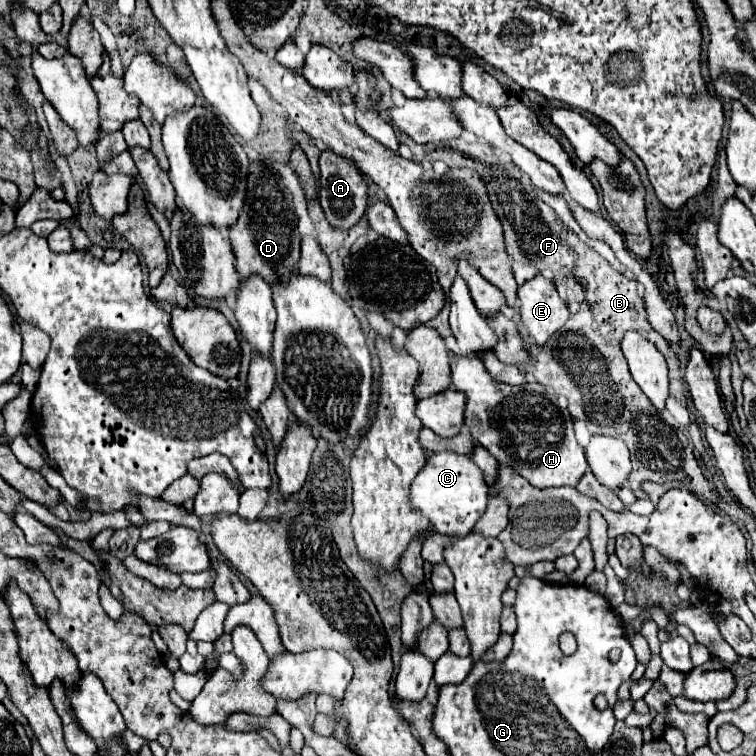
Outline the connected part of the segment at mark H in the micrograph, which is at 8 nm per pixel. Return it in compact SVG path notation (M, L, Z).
M455 355L451 359L451 387L455 391L463 391L467 397L465 407L465 425L469 427L473 439L485 447L499 465L507 465L515 469L521 477L525 477L533 487L563 487L563 485L577 485L577 481L587 471L587 459L583 447L577 443L573 433L573 423L561 423L557 413L551 415L549 403L533 403L533 387L531 383L525 385L507 385L493 381L487 373L483 361L477 357Z

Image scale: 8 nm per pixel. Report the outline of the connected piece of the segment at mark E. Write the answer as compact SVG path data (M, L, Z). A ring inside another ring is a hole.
M535 275L519 287L519 309L521 323L537 345L545 345L570 315L567 303L557 295L555 285L541 275Z

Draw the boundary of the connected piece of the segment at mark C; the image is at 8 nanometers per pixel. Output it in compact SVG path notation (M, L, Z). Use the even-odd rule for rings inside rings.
M441 451L433 453L427 459L427 465L413 479L409 499L413 509L433 525L435 533L447 535L449 539L461 539L473 531L485 511L487 483L483 481L479 467L467 455Z

